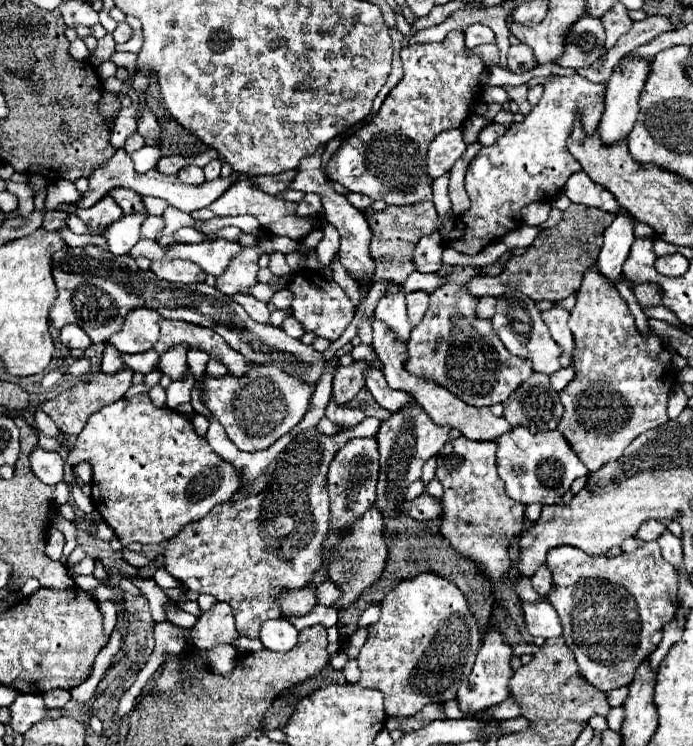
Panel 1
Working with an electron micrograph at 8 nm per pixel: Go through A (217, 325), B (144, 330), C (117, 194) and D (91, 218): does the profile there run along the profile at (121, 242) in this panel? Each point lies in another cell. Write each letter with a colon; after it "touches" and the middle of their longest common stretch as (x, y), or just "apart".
A: touches (116, 254)
B: apart
C: touches (135, 211)
D: touches (109, 223)

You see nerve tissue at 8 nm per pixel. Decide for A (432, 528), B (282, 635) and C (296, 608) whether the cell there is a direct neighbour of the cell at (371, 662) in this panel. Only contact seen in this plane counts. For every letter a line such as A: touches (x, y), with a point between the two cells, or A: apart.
A: touches (447, 580)
B: apart
C: apart

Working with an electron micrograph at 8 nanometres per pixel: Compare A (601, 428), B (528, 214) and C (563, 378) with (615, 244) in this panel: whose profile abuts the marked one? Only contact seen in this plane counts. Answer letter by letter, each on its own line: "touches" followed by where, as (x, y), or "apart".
A: touches (602, 276)
B: apart
C: apart

